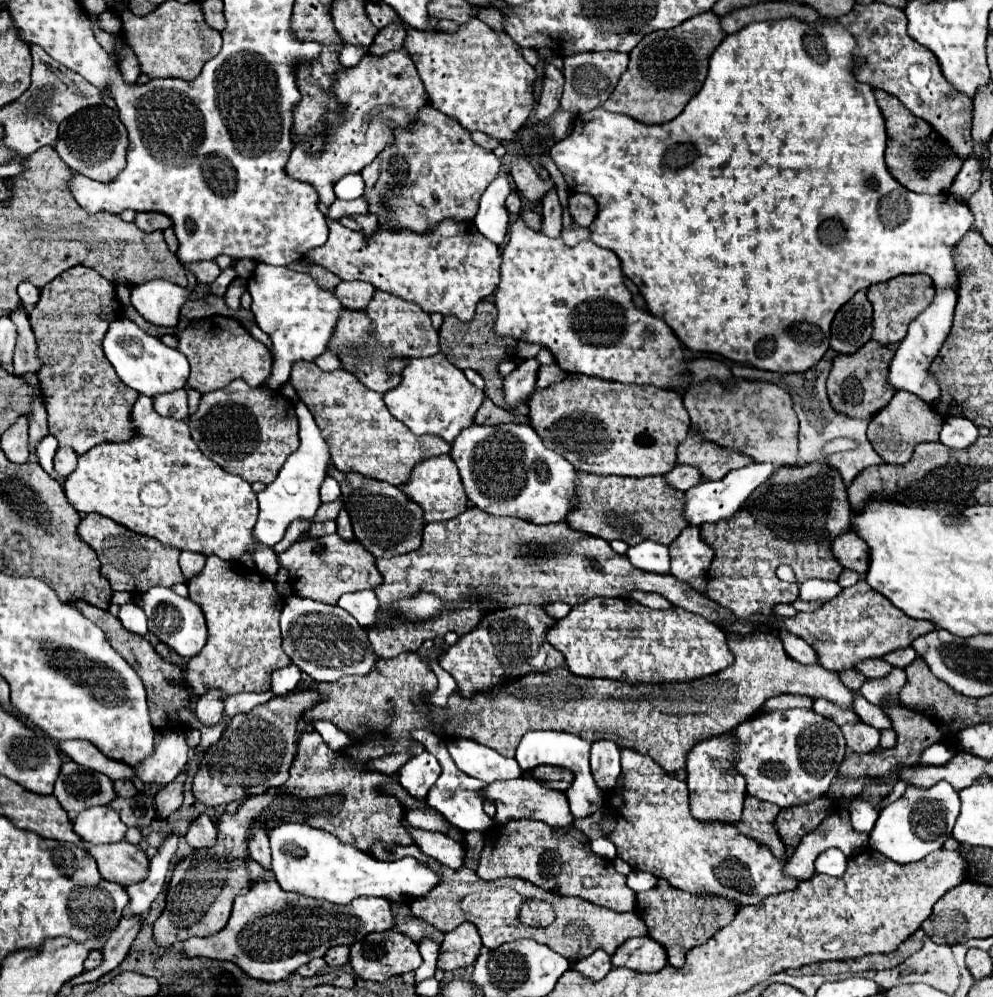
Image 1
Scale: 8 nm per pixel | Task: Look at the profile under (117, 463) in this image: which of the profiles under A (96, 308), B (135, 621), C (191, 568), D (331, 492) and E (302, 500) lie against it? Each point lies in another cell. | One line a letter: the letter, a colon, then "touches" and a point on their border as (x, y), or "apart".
A: touches (118, 442)
B: apart
C: touches (194, 552)
D: apart
E: touches (256, 520)

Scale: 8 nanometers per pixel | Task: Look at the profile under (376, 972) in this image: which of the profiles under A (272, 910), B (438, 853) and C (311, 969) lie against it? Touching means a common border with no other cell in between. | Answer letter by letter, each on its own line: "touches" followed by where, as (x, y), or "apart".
A: touches (371, 932)
B: apart
C: apart

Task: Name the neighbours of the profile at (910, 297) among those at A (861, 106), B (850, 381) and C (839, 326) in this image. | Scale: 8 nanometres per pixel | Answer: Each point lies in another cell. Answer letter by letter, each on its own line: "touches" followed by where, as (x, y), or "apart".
A: touches (925, 307)
B: touches (884, 344)
C: touches (872, 314)

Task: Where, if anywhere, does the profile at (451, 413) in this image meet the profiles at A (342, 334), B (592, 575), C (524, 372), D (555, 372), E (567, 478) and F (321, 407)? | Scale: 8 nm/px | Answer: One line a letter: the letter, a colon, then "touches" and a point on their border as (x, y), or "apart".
A: touches (400, 380)
B: apart
C: apart
D: apart
E: touches (461, 431)
F: touches (409, 427)

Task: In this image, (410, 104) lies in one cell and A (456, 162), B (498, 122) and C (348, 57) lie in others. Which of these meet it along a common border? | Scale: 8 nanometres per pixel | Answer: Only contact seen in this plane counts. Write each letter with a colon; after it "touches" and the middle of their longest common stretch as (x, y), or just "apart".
A: touches (385, 147)
B: touches (417, 72)
C: touches (356, 64)

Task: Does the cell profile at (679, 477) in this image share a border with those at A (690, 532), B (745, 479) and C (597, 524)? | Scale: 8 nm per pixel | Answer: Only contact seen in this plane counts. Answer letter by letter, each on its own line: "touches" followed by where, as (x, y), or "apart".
A: apart
B: touches (694, 486)
C: touches (671, 485)

